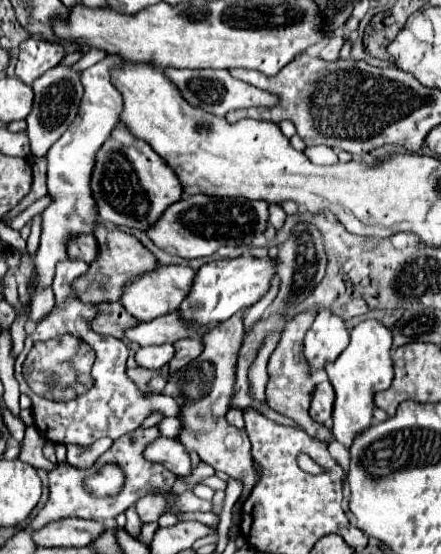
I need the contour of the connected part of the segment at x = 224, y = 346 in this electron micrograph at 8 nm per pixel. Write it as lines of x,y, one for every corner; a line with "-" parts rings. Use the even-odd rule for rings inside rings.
237,313
229,321
219,323
219,329
213,329
213,333
207,333
207,337
203,337
205,351
195,361
191,361
191,365
183,367
167,381
163,395
177,397
179,405
183,405
183,417
179,417
183,421
183,431
179,435
179,441
185,445
185,449
197,451
201,461
207,461
209,465
218,467
218,471
224,471
231,478
241,481
241,499
245,499
259,477
255,459
251,455
251,441
243,429
229,425
225,419
235,395
235,365
243,343
241,315
243,313

